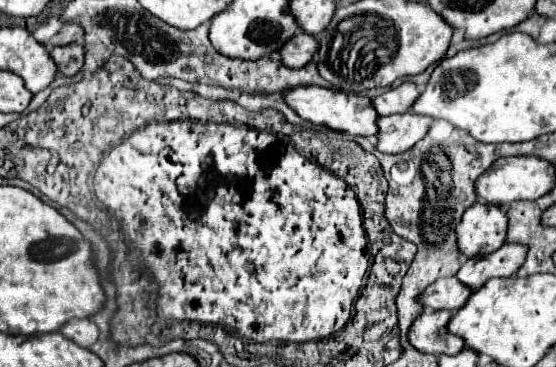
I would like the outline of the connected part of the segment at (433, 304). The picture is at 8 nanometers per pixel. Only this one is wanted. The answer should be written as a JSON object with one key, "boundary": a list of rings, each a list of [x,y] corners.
{"boundary":[[[456,276],[452,278],[440,278],[438,282],[430,284],[420,302],[426,306],[426,308],[432,308],[432,310],[460,310],[466,302],[468,302],[468,296],[472,294],[470,288],[466,288],[466,284],[462,284]]]}

